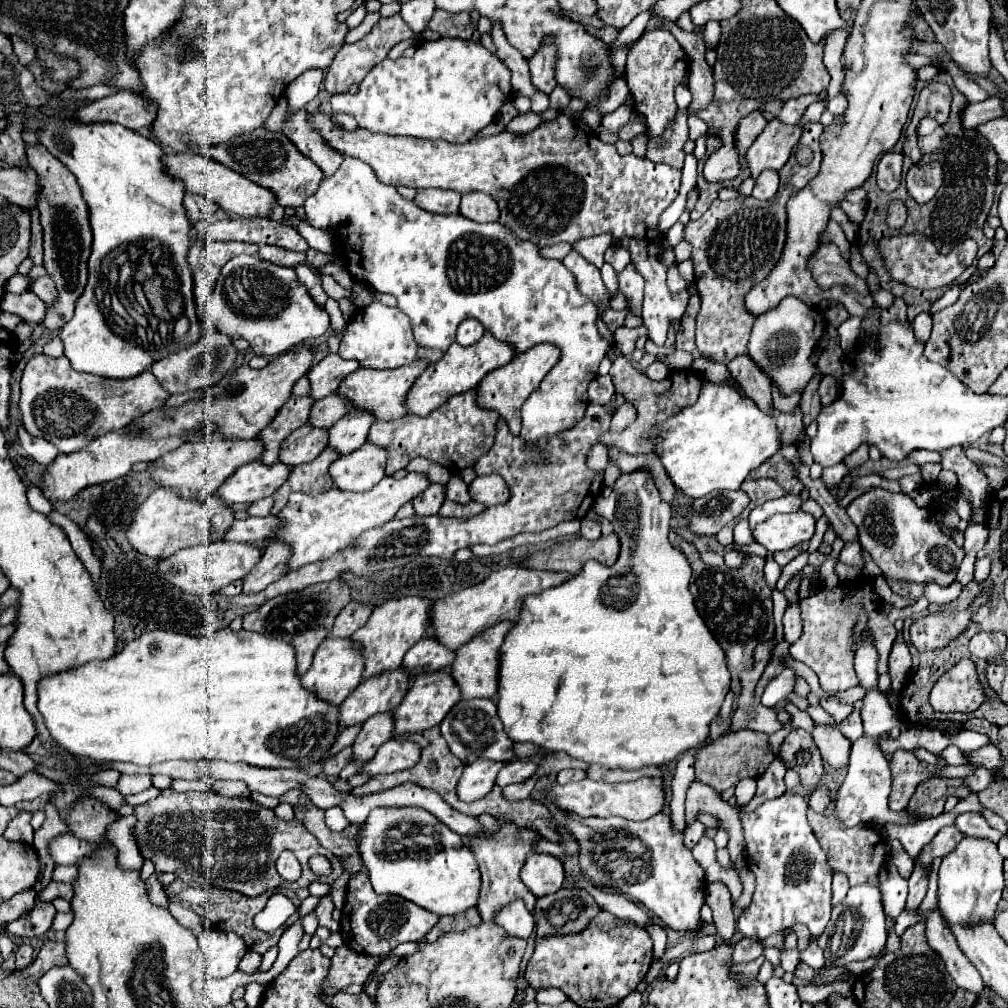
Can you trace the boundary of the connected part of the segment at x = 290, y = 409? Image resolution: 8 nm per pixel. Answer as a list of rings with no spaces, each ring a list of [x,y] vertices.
[[[309,396],[303,398],[289,398],[277,412],[277,416],[271,420],[269,426],[265,426],[259,434],[261,444],[265,444],[265,456],[261,456],[263,464],[275,464],[279,458],[279,446],[281,442],[297,428],[307,424],[309,412],[311,412],[313,400]]]

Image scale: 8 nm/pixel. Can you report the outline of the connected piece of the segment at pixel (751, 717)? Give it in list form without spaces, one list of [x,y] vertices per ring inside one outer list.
[[[773,640],[759,644],[755,648],[755,656],[753,656],[755,658],[753,668],[741,672],[741,676],[739,676],[741,692],[739,692],[737,706],[735,706],[733,716],[731,716],[729,732],[741,730],[741,728],[751,728],[751,730],[757,730],[757,732],[773,734],[779,728],[783,728],[777,722],[775,711],[772,708],[763,706],[759,700],[755,700],[755,686],[757,686],[757,682],[759,682],[765,666],[767,666],[771,646],[773,646]]]

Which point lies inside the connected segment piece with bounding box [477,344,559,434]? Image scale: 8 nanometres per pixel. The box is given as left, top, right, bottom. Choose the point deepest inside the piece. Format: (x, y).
(505, 389)

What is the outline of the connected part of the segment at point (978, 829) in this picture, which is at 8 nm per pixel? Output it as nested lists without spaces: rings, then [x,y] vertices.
[[[965,812],[965,814],[959,814],[955,818],[955,826],[959,828],[959,832],[963,832],[965,836],[977,836],[977,838],[989,838],[993,840],[995,844],[1003,838],[1004,834],[1001,834],[999,830],[993,830],[985,818],[977,812]]]

